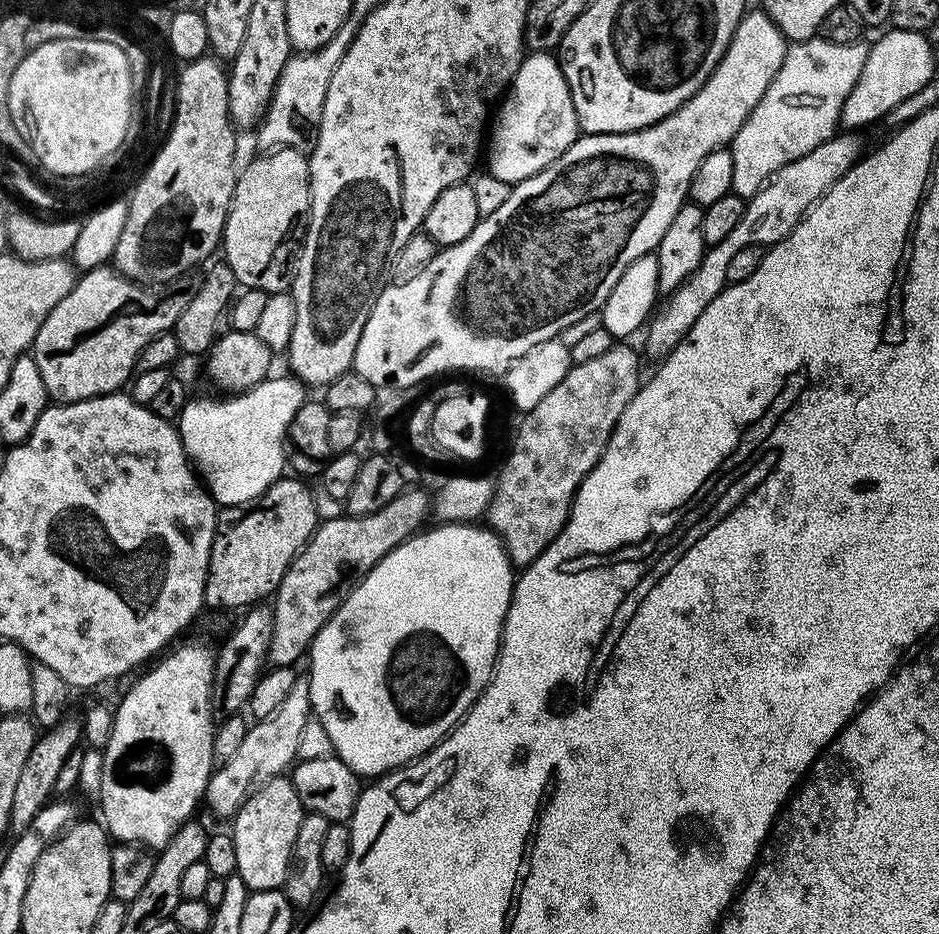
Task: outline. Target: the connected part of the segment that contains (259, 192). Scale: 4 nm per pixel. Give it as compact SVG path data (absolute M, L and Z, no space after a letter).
M278 148L256 157L239 169L233 198L229 204L228 216L222 241L223 263L234 270L237 285L262 290L266 293L287 292L292 286L292 273L296 271L296 257L308 228L308 212L312 208L310 198L310 170L308 156L293 148Z

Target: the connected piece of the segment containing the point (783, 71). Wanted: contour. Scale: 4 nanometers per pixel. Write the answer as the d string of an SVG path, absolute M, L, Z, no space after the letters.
M813 38L788 44L782 66L770 82L766 94L754 106L746 122L730 141L734 174L731 191L738 196L752 196L786 162L810 154L814 146L822 146L841 127L842 106L862 74L869 45L863 42L835 44Z

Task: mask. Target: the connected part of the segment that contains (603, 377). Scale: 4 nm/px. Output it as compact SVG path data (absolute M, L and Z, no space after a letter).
M613 343L612 348L598 358L591 358L590 361L581 364L572 364L562 382L554 386L542 398L542 402L524 416L525 420L520 424L520 433L512 444L508 465L505 466L501 478L498 478L496 496L486 513L487 523L500 537L508 557L517 569L523 570L533 564L564 528L572 509L572 499L576 497L580 484L587 479L604 456L624 411L642 387L642 375L640 376L639 372L642 356L637 349L636 353L628 344L630 343Z

